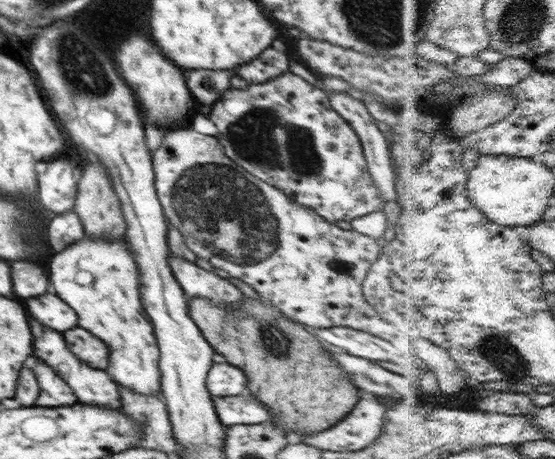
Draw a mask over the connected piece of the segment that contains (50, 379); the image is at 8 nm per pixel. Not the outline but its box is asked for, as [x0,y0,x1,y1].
[33,363,78,407]

